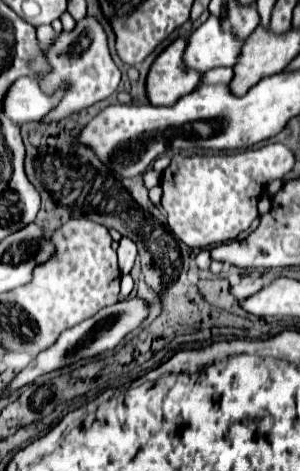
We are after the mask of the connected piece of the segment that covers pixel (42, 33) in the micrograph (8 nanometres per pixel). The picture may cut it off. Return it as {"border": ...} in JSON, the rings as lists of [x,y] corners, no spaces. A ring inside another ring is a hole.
{"border":[[[41,25],[36,28],[36,35],[39,43],[45,47],[48,47],[54,42],[57,33],[51,25]]]}

